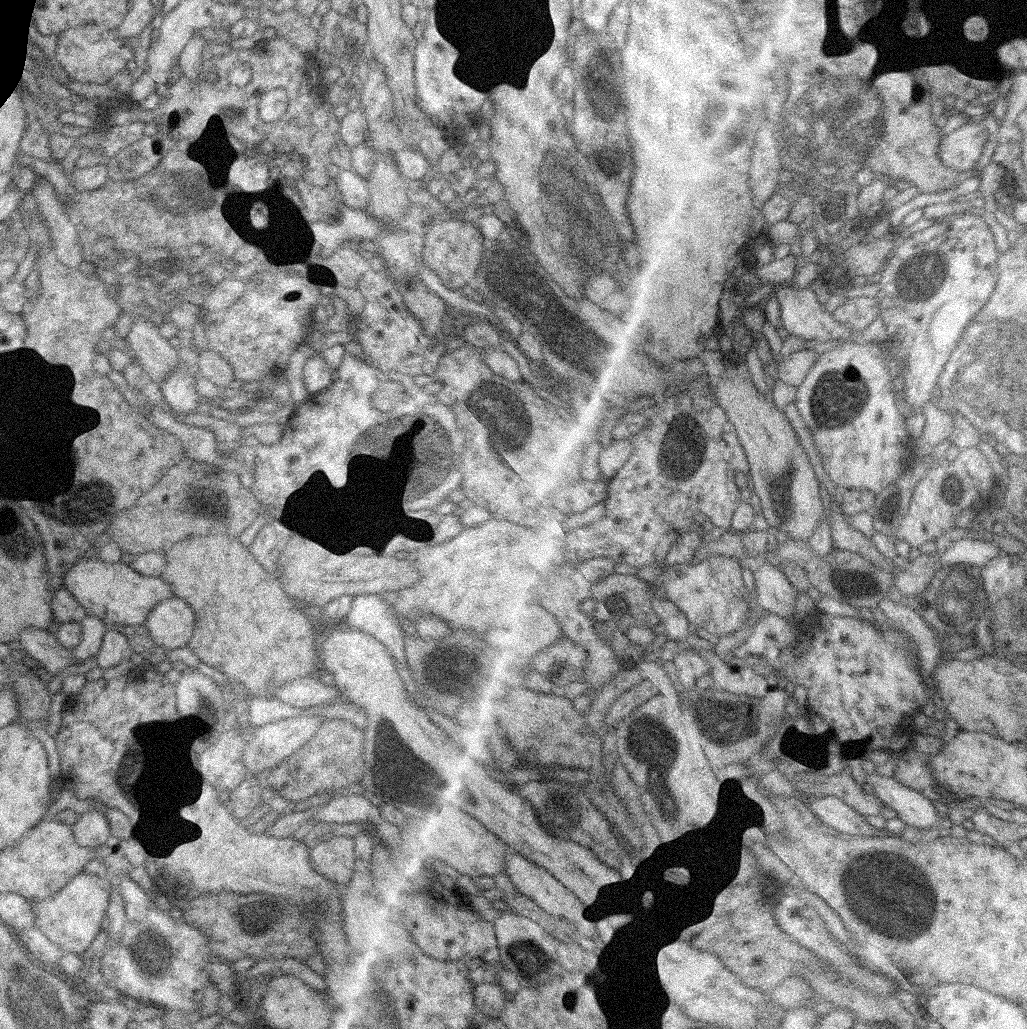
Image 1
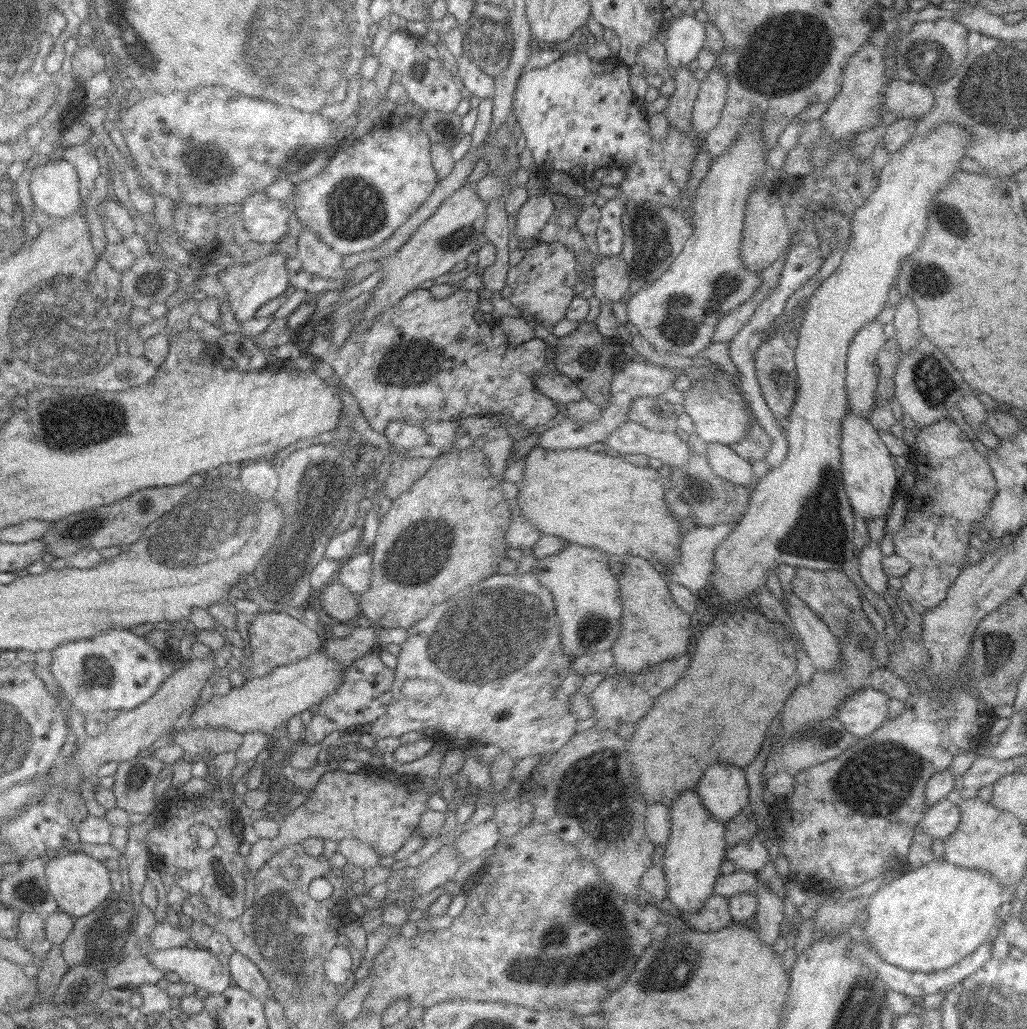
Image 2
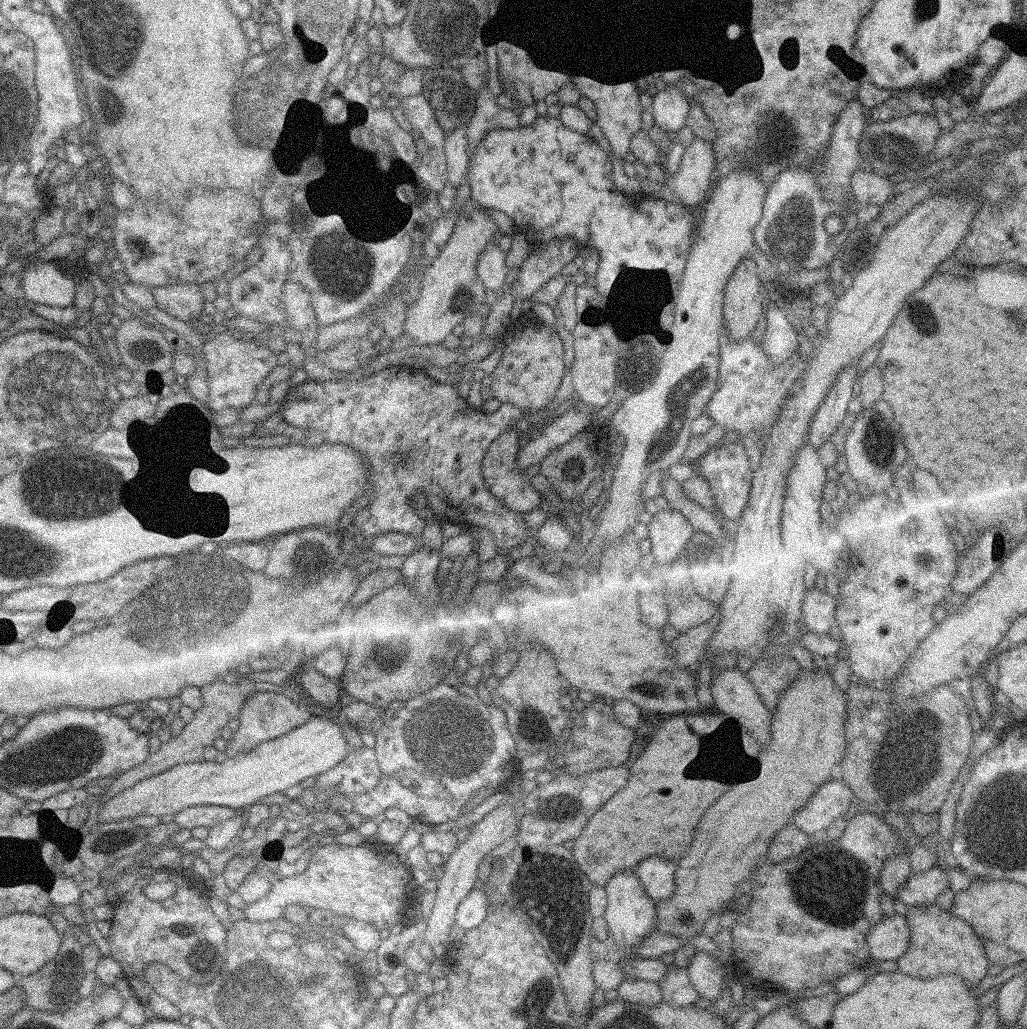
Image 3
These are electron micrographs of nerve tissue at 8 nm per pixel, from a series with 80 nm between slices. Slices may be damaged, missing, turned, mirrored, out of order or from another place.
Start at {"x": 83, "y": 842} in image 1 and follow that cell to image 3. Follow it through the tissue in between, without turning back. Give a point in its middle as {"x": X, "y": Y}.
{"x": 886, "y": 941}

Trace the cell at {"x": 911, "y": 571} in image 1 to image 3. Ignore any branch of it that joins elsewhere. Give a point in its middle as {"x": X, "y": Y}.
{"x": 420, "y": 116}

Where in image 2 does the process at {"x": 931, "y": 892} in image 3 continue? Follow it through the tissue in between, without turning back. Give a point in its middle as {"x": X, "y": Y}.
{"x": 985, "y": 770}

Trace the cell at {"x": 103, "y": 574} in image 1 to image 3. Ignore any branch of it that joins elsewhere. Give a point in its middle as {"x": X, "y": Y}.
{"x": 629, "y": 911}

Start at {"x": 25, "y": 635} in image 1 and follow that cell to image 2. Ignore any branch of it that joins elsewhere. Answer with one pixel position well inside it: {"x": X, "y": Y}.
{"x": 770, "y": 909}

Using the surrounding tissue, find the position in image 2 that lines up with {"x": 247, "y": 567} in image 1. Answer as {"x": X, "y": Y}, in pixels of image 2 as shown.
{"x": 660, "y": 715}

